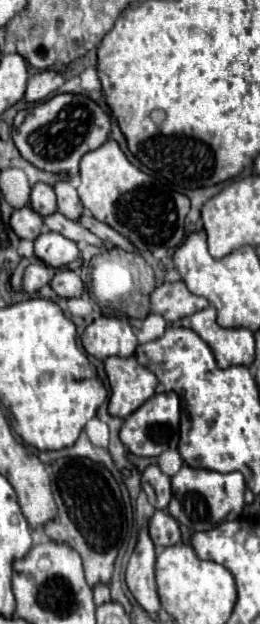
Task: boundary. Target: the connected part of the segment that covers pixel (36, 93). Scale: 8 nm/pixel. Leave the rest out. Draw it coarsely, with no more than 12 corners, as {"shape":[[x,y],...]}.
{"shape":[[52,69],[30,77],[24,99],[42,101],[64,83]]}

